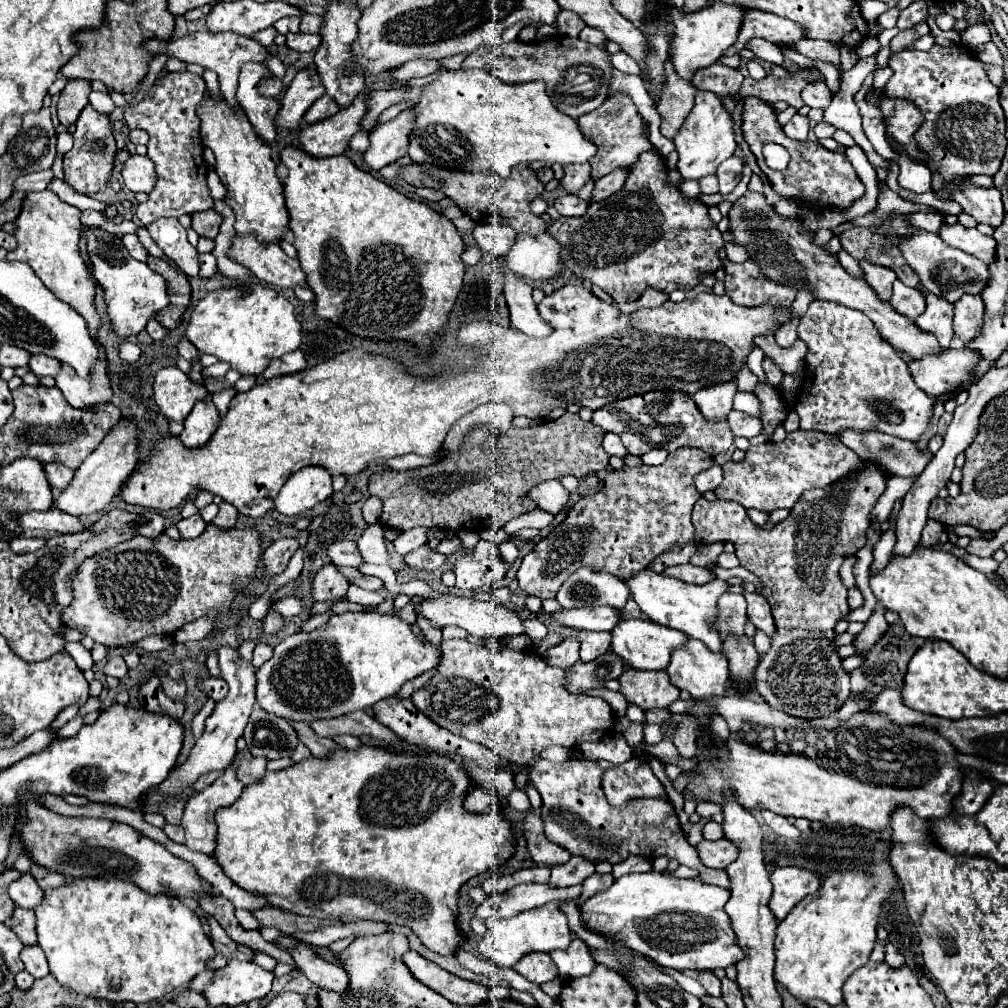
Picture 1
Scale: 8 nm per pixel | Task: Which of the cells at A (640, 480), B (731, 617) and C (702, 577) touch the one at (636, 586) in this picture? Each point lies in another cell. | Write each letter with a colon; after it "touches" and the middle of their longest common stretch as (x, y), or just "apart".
A: touches (636, 573)
B: touches (717, 616)
C: touches (686, 581)

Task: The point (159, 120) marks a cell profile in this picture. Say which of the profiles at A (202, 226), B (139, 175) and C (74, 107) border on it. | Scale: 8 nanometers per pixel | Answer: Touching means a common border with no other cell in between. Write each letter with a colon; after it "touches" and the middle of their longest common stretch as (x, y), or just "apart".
A: touches (202, 210)
B: touches (154, 170)
C: apart

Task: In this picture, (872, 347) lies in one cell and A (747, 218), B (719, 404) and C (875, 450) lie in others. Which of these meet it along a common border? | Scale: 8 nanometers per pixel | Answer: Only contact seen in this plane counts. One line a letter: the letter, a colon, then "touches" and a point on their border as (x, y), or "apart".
A: touches (865, 315)
B: apart
C: touches (876, 430)

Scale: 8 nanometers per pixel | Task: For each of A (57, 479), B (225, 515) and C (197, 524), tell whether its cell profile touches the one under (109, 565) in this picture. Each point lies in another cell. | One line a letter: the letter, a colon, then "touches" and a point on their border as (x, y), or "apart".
A: apart
B: touches (220, 527)
C: touches (198, 535)

